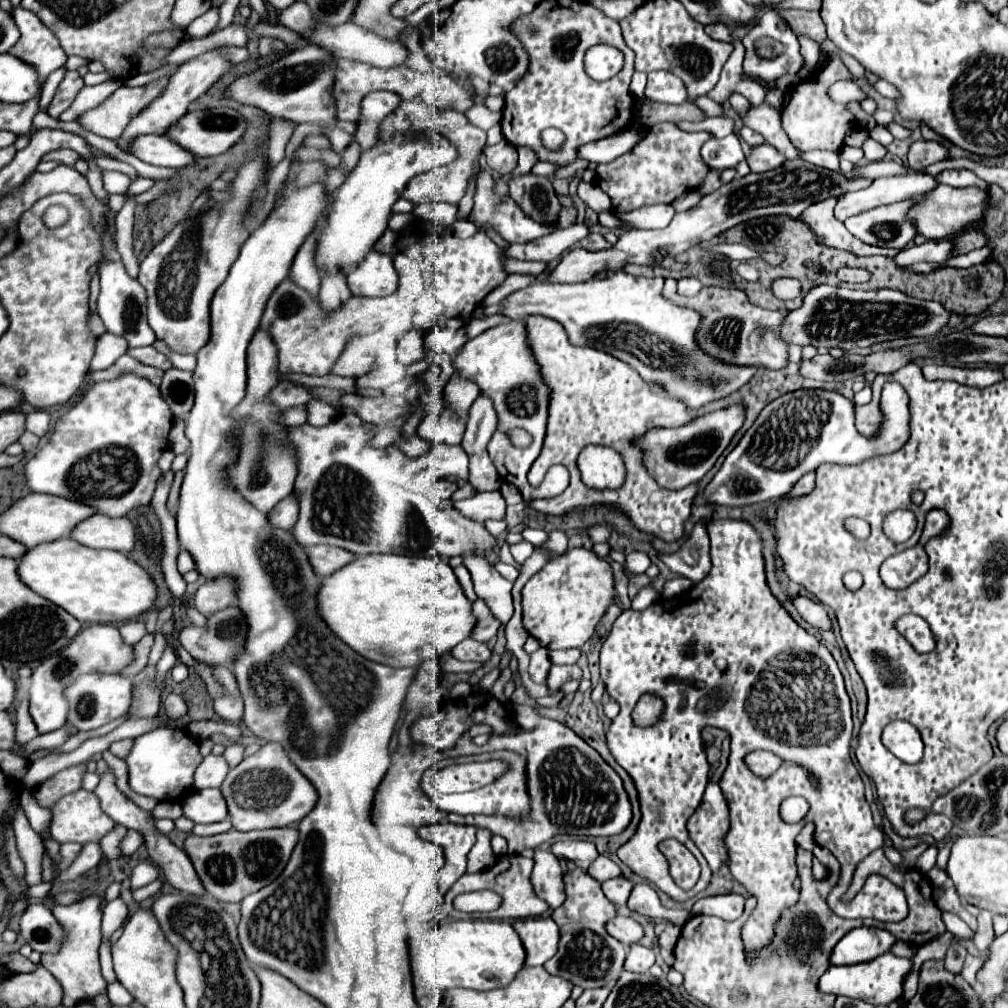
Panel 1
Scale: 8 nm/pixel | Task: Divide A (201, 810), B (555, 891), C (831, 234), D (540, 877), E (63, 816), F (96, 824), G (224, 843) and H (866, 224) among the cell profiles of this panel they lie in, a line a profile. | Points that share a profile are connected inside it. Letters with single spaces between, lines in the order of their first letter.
A
B D
C
E F
G
H

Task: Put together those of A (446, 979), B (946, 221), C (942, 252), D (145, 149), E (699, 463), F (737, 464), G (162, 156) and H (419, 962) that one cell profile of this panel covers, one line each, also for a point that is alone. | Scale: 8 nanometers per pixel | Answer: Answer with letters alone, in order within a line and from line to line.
A H
B
C
D G
E
F

